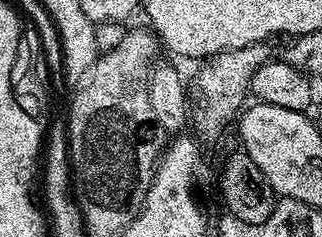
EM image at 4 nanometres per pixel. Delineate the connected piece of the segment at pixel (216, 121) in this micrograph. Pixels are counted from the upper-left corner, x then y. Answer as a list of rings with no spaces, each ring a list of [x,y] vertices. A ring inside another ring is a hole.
[[[263,42],[244,46],[240,50],[217,52],[201,65],[198,77],[192,84],[192,92],[198,97],[192,100],[192,129],[193,135],[199,141],[214,140],[226,128],[226,123],[233,123],[247,103],[246,96],[250,92],[250,84],[258,72],[272,59],[269,43]],[[246,100],[246,101],[245,101]]]

